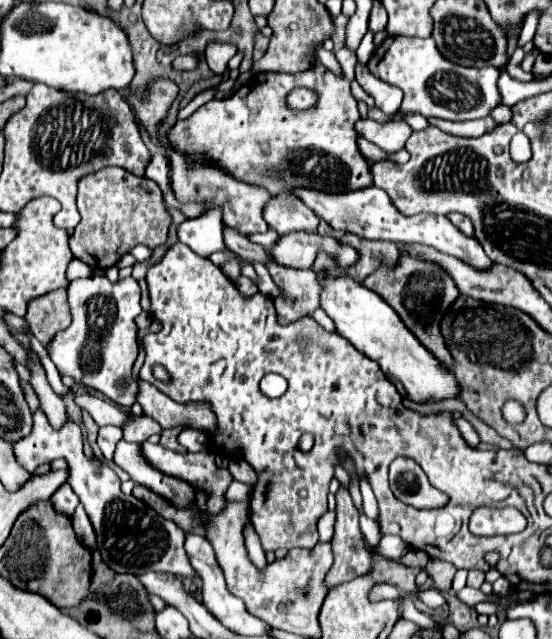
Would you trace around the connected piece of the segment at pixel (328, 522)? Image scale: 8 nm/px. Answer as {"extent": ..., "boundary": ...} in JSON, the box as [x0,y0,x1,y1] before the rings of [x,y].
{"extent":[319,510,335,540],"boundary":[[[329,510],[319,518],[319,540],[331,540],[333,528],[335,528],[335,512]]]}

